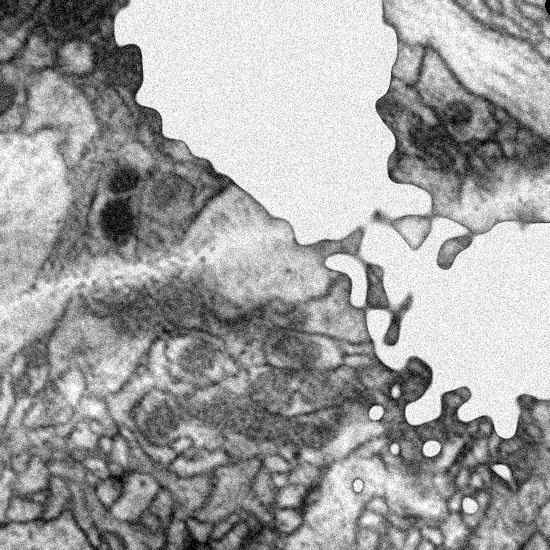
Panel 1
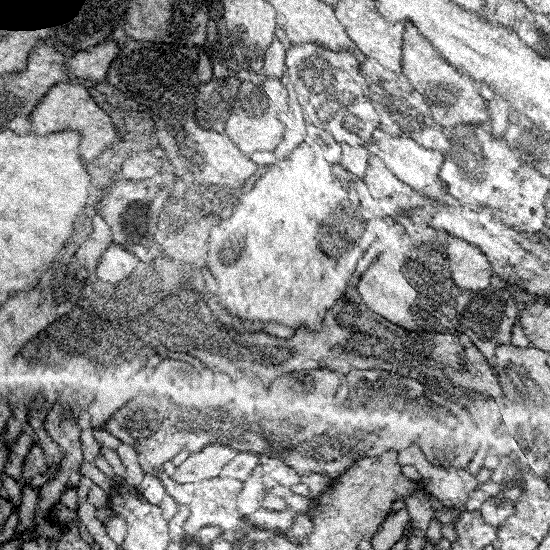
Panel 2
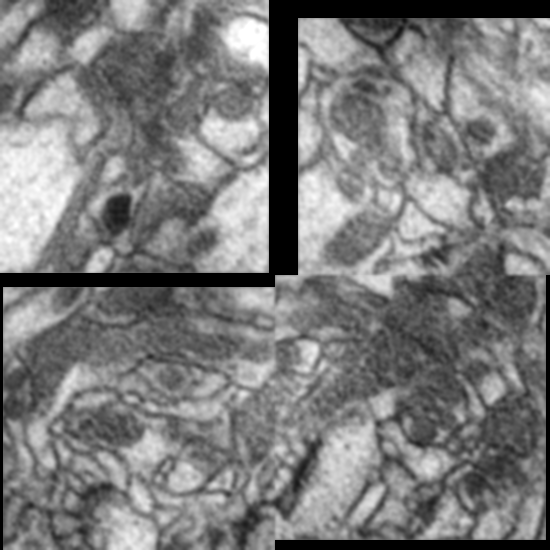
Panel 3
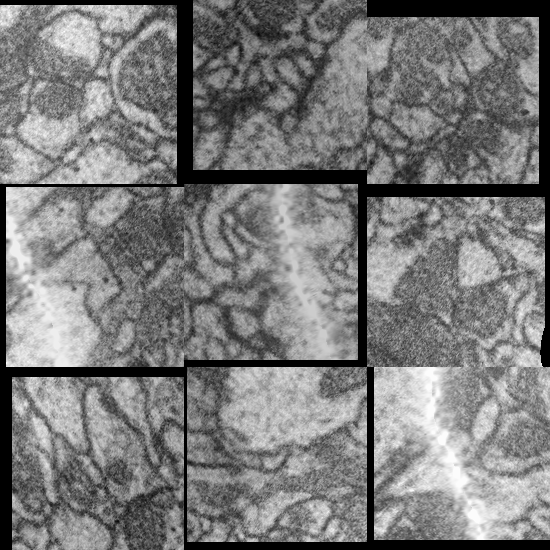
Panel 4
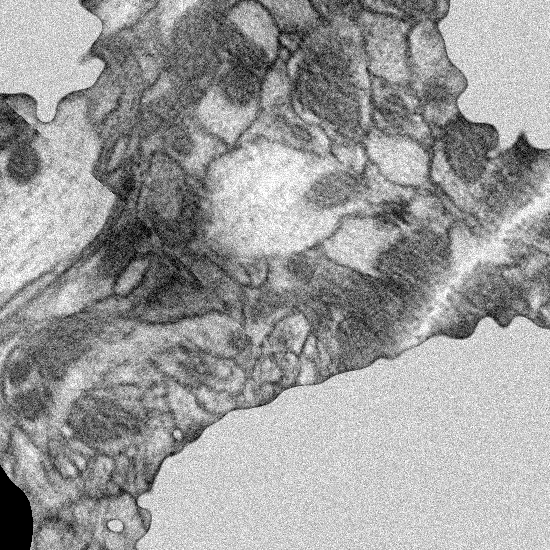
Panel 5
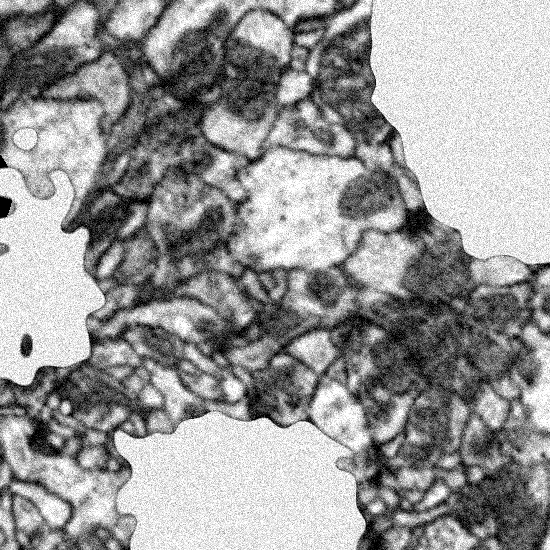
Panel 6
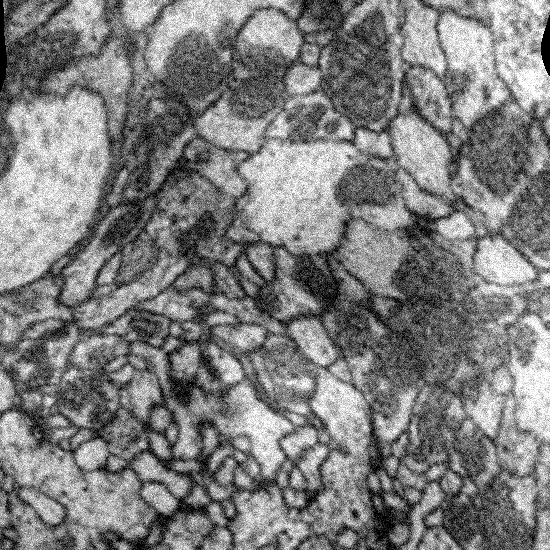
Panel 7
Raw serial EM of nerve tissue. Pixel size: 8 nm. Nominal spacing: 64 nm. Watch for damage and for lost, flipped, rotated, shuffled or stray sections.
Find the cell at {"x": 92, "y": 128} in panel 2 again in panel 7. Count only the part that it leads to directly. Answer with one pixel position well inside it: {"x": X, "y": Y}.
{"x": 111, "y": 74}

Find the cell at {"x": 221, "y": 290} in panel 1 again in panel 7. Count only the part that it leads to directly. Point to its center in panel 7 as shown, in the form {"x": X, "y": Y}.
{"x": 300, "y": 190}

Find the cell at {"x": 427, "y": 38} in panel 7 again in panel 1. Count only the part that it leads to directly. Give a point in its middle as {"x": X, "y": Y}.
{"x": 402, "y": 61}

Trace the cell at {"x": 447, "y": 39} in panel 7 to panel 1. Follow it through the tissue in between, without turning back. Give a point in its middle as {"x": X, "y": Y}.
{"x": 467, "y": 116}

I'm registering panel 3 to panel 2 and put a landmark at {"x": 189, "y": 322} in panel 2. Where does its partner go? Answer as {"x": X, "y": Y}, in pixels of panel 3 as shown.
{"x": 177, "y": 324}

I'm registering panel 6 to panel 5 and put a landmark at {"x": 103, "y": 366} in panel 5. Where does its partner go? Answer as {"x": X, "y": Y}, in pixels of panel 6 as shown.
{"x": 96, "y": 349}

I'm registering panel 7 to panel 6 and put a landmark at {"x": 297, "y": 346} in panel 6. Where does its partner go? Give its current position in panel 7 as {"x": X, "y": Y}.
{"x": 291, "y": 336}

